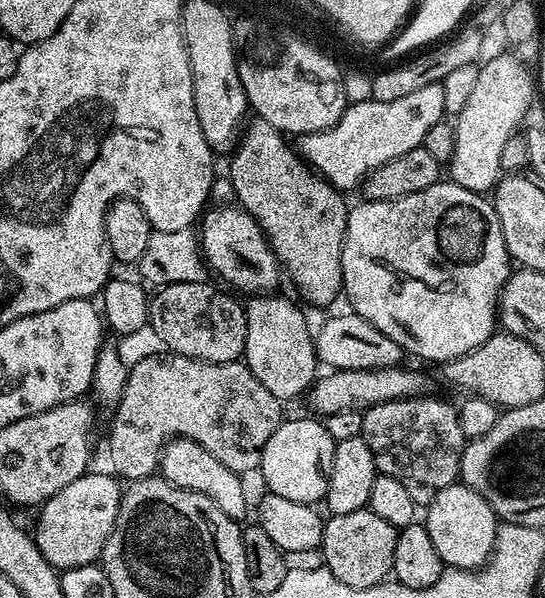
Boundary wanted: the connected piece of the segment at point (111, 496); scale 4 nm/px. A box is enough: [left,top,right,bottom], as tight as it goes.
[32,474,124,572]

